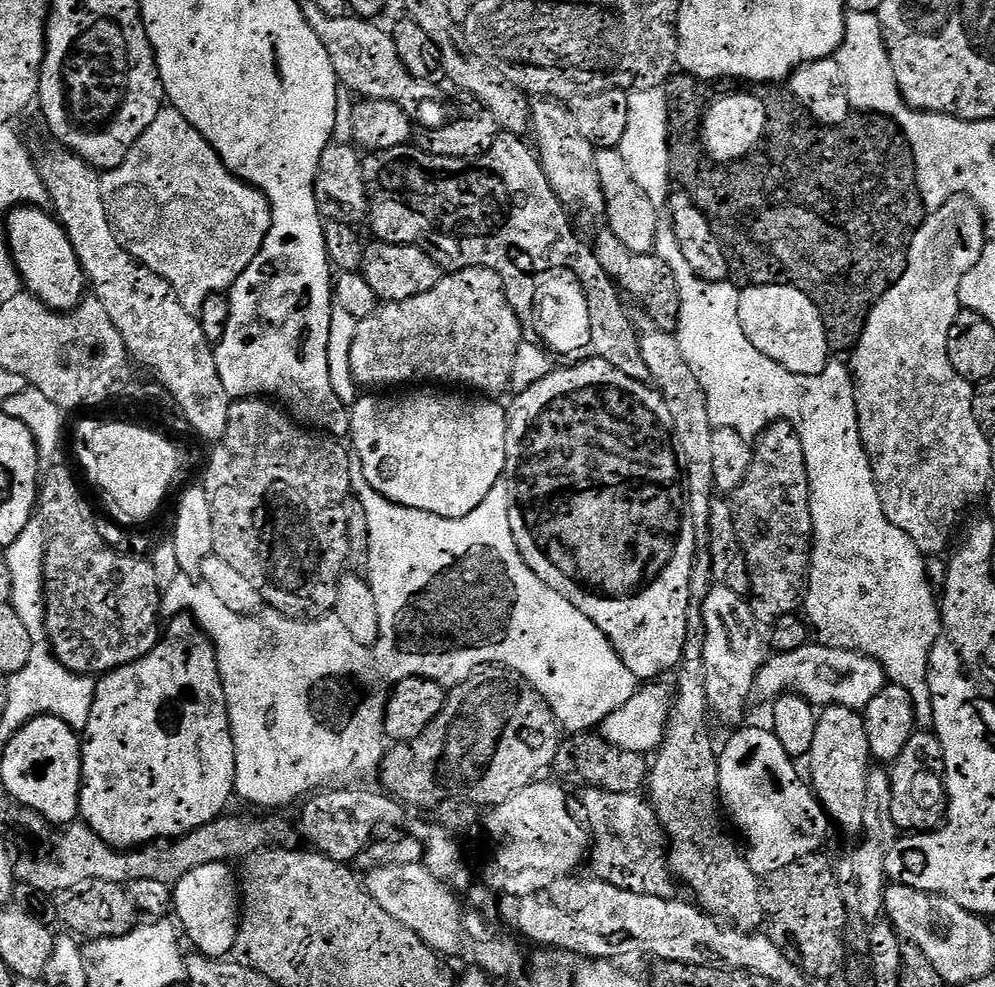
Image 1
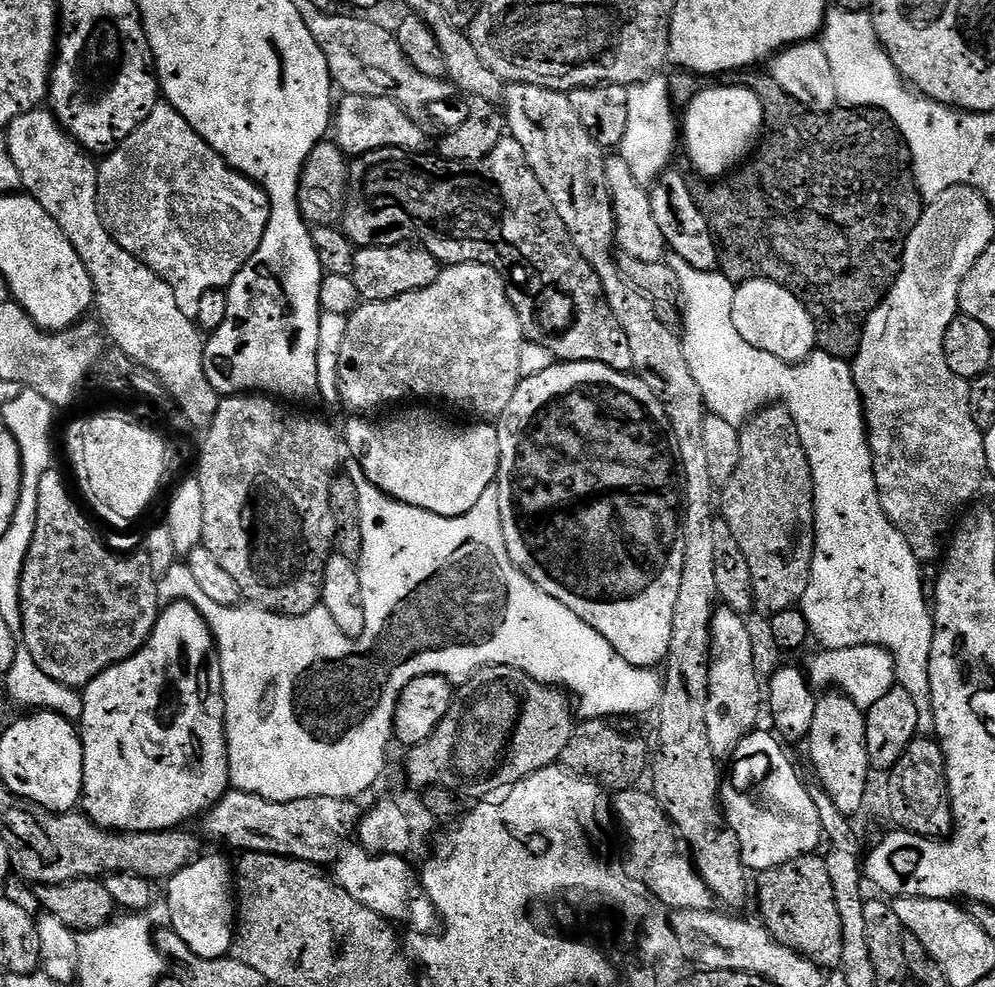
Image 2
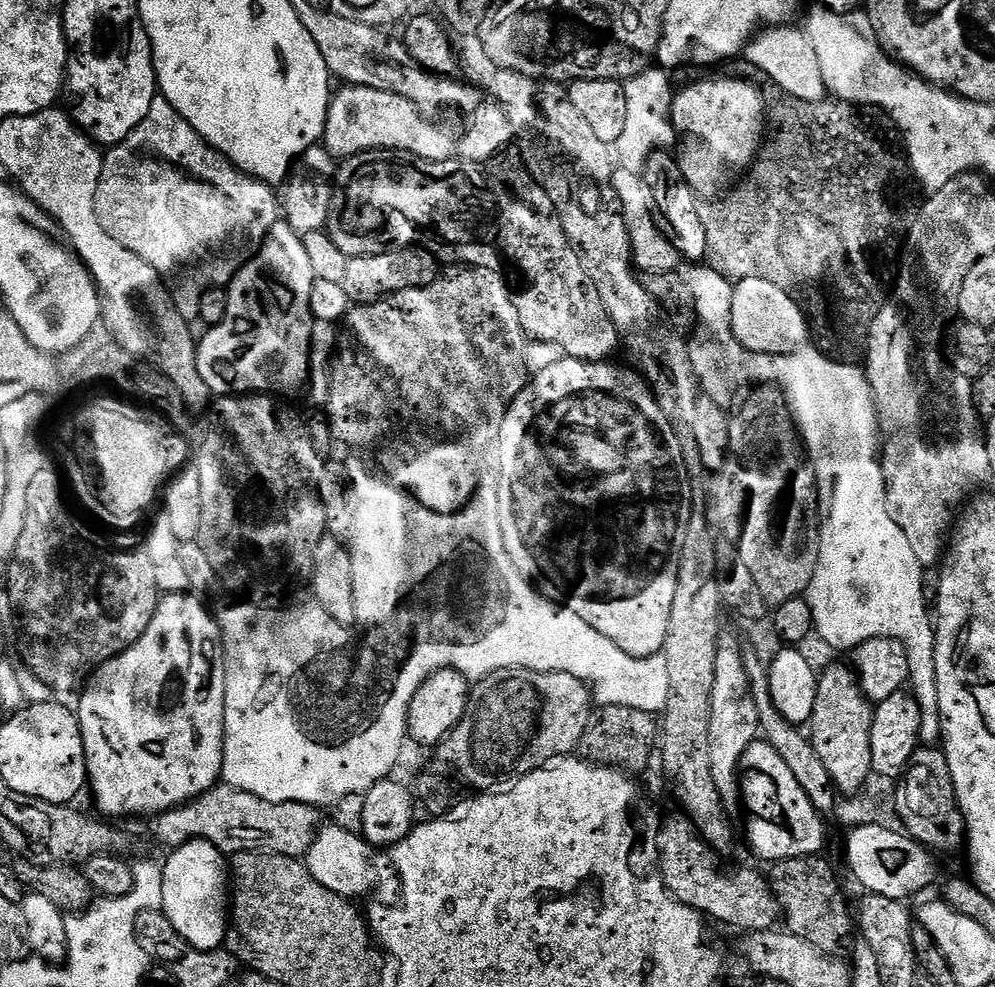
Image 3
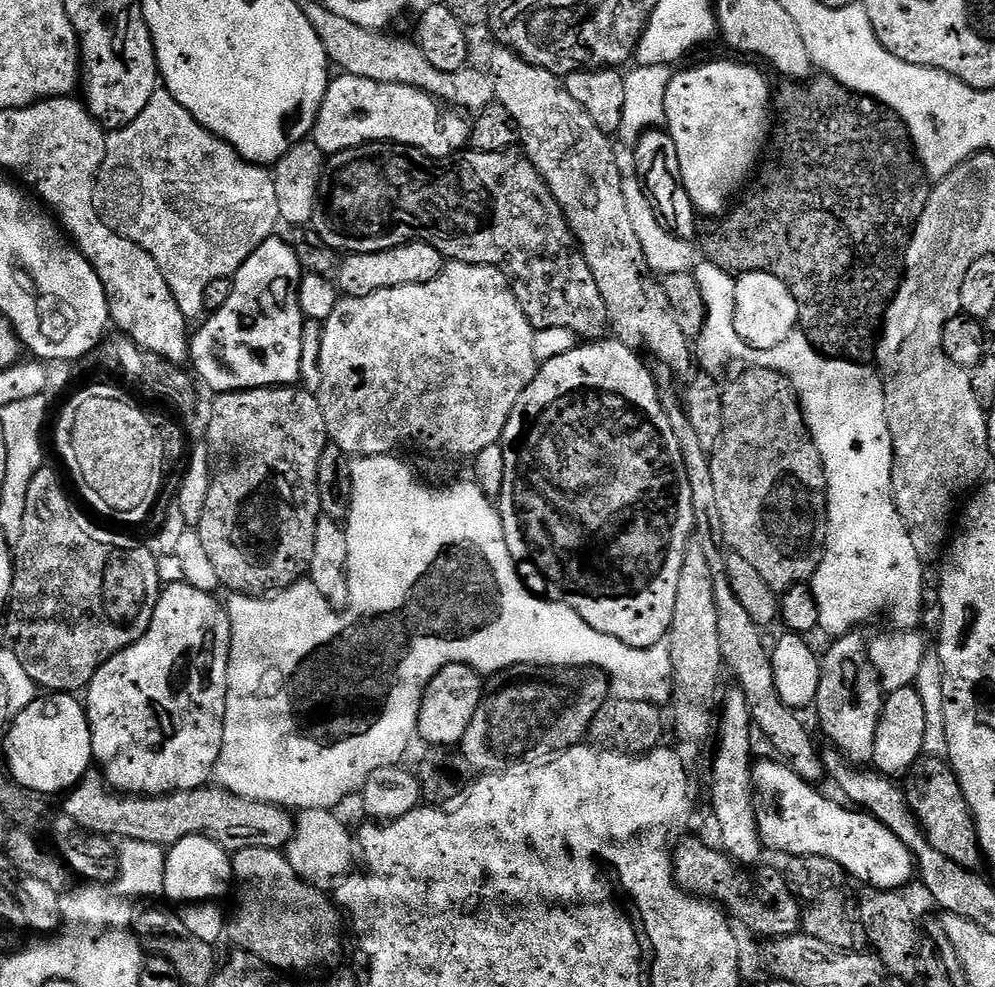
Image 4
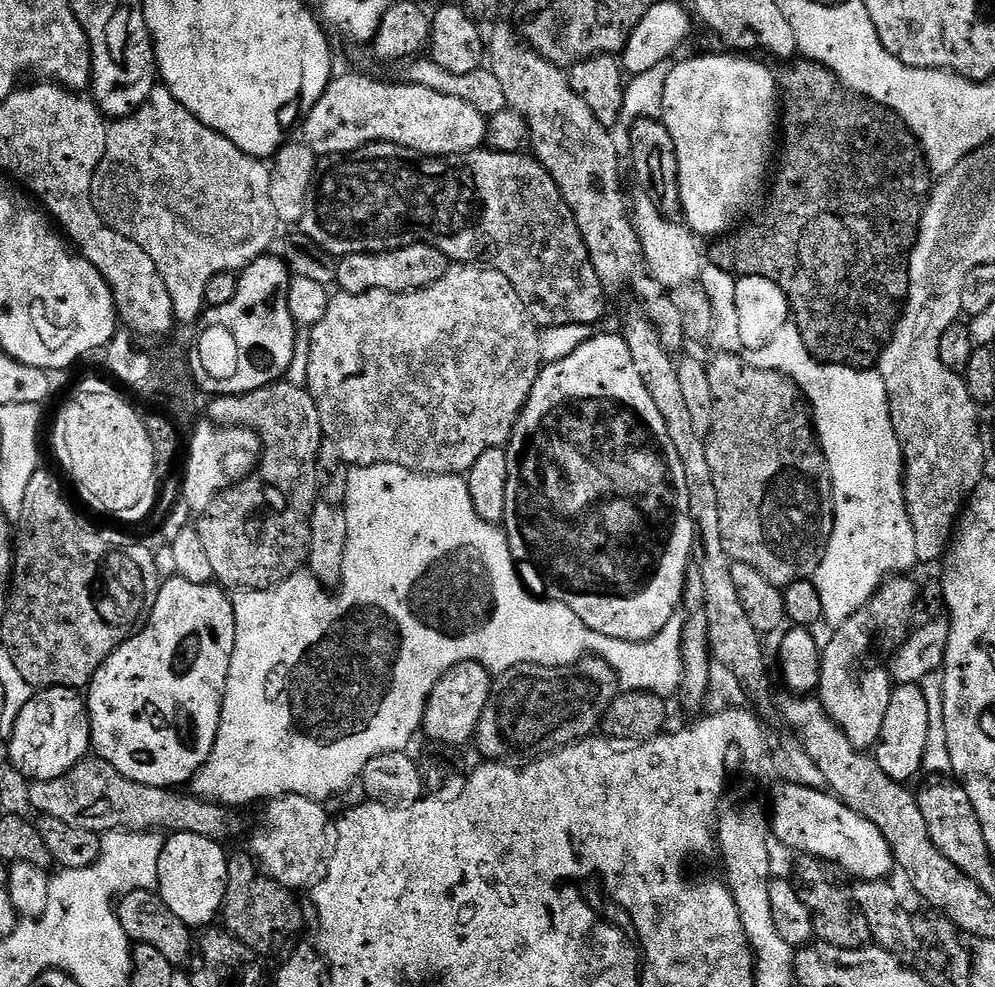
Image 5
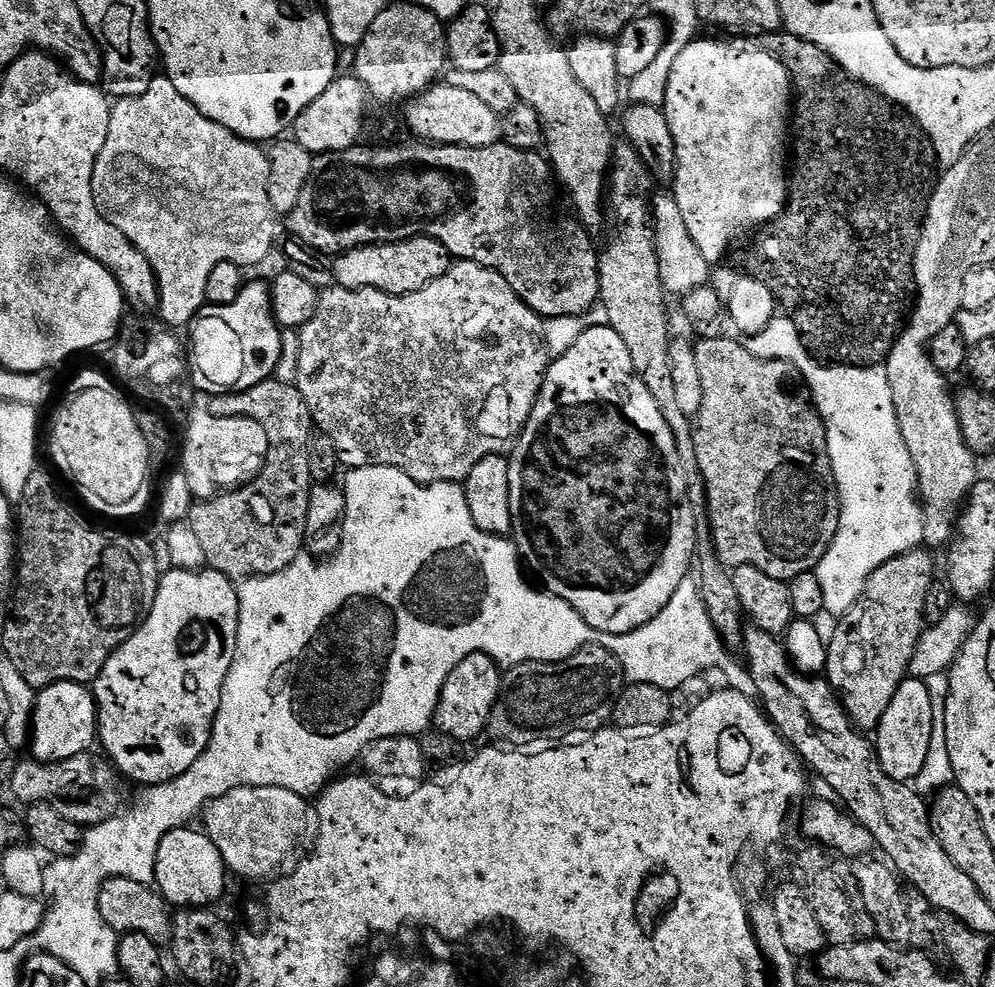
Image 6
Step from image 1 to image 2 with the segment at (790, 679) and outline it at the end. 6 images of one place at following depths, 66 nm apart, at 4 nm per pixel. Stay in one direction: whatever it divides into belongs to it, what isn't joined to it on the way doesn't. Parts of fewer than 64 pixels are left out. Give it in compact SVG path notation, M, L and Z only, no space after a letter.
M850 646L849 648L834 648L831 650L816 650L808 660L806 667L808 683L820 690L832 690L842 693L854 706L867 710L877 702L882 702L892 688L897 687L894 658L885 648L878 646Z

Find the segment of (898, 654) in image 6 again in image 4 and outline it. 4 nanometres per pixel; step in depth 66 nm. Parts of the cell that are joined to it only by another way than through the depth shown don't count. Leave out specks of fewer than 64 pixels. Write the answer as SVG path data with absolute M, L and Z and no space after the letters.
M853 630L845 636L835 637L828 653L820 661L821 681L814 703L814 711L820 719L820 728L831 747L853 766L868 766L874 758L874 738L878 734L878 722L884 709L886 695L880 687L880 679L868 660L867 635Z

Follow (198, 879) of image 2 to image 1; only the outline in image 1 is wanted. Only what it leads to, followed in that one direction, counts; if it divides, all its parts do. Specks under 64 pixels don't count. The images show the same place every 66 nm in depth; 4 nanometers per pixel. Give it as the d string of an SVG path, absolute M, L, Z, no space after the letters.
M208 863L190 871L173 885L173 913L199 955L212 959L227 957L239 928L239 887L227 863Z

